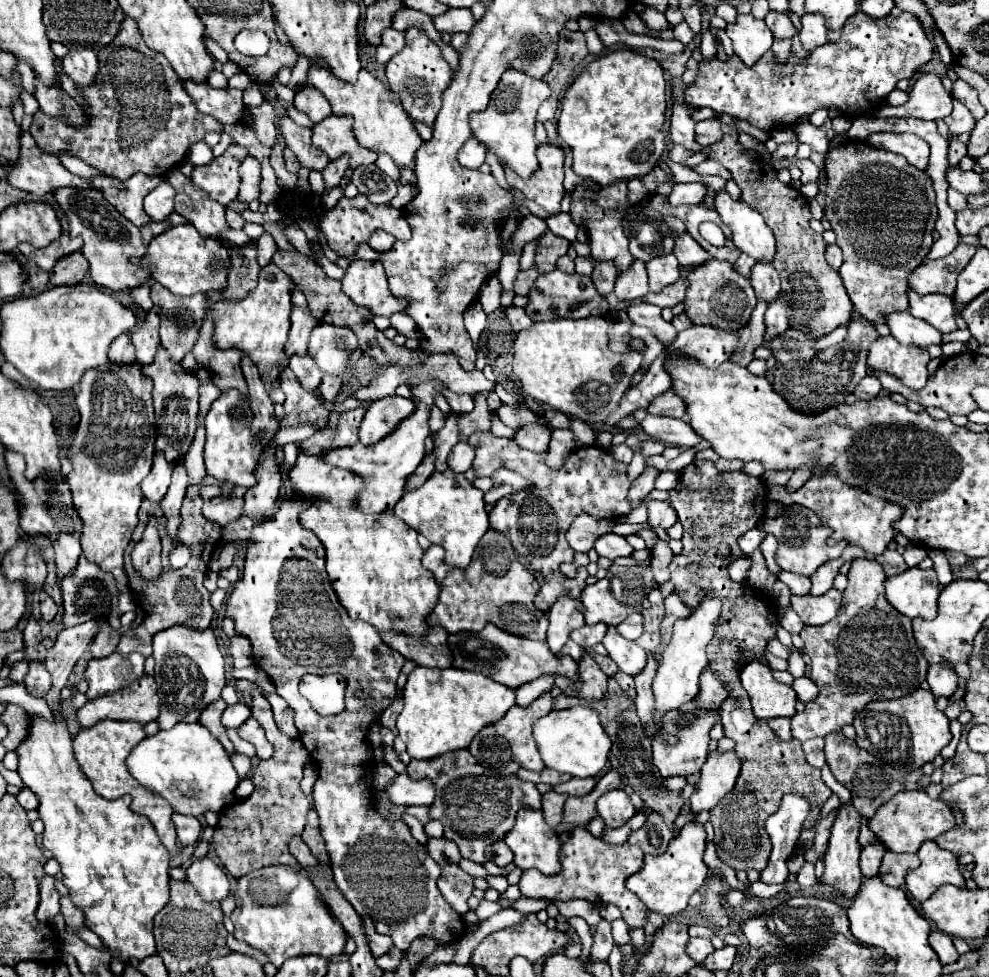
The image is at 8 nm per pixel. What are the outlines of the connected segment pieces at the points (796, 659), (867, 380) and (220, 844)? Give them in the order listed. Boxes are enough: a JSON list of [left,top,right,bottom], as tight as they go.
[[787,647,805,677],[853,375,881,401],[211,693,313,879]]

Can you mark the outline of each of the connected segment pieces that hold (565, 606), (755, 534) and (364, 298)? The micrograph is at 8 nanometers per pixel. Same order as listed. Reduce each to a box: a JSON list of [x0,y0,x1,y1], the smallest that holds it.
[[547,595,583,653],[739,529,767,557],[343,259,405,317]]

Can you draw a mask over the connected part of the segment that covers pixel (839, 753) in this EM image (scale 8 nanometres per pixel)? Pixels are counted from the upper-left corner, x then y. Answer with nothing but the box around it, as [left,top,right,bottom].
[825,731,923,817]

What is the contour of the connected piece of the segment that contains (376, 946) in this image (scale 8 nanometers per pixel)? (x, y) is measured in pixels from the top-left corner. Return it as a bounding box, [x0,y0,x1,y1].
[363,917,393,957]

